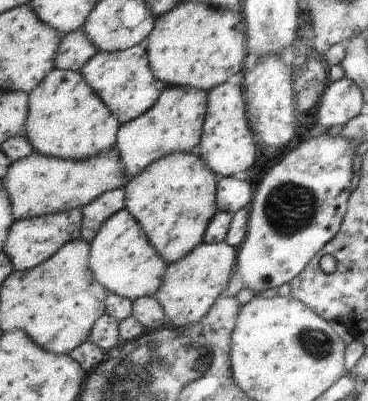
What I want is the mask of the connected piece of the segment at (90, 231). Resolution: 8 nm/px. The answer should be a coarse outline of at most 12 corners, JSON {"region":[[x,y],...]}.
{"region":[[125,187],[81,209],[81,238],[91,244],[113,215],[126,209]]}

